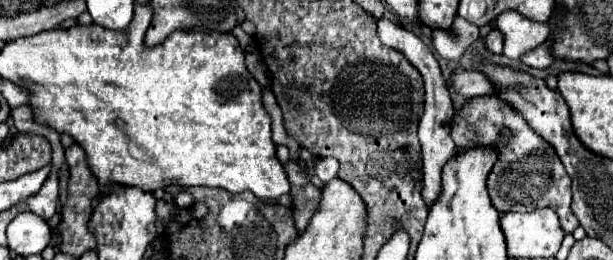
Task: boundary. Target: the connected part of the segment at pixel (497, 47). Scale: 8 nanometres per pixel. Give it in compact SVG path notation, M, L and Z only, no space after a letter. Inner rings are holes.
M490 30L486 36L486 50L492 54L502 54L502 34L496 30Z

